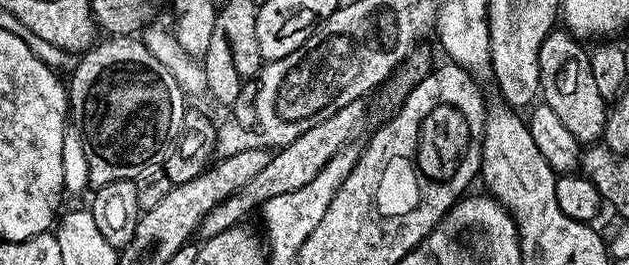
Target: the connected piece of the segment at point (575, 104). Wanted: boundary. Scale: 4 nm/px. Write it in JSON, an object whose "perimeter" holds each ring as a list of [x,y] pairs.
{"perimeter":[[[558,27],[554,32],[549,33],[540,47],[540,79],[538,84],[540,97],[544,104],[552,107],[552,111],[556,111],[556,116],[564,122],[564,127],[568,127],[568,131],[572,131],[572,135],[576,135],[579,143],[589,147],[602,141],[608,102],[604,99],[604,95],[600,95],[600,90],[596,88],[596,79],[592,76],[592,67],[590,66],[590,55],[585,48],[582,50],[582,45],[583,42],[576,39],[574,34],[565,28]]]}

